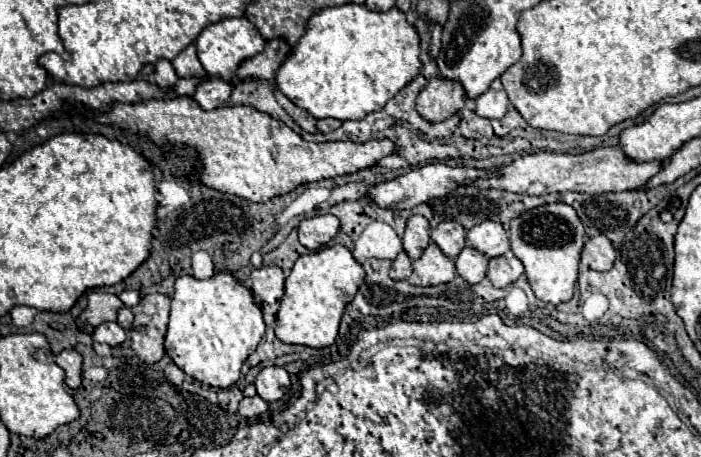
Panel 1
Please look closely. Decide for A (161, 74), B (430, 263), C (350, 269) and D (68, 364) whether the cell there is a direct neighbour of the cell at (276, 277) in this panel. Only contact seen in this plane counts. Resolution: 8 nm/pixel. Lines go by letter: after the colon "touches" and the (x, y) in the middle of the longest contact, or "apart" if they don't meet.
A: apart
B: apart
C: touches (284, 289)
D: apart

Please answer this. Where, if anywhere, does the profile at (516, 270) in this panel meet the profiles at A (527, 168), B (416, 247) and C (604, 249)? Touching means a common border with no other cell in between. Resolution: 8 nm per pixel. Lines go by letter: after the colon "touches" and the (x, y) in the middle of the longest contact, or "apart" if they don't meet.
A: apart
B: apart
C: apart

